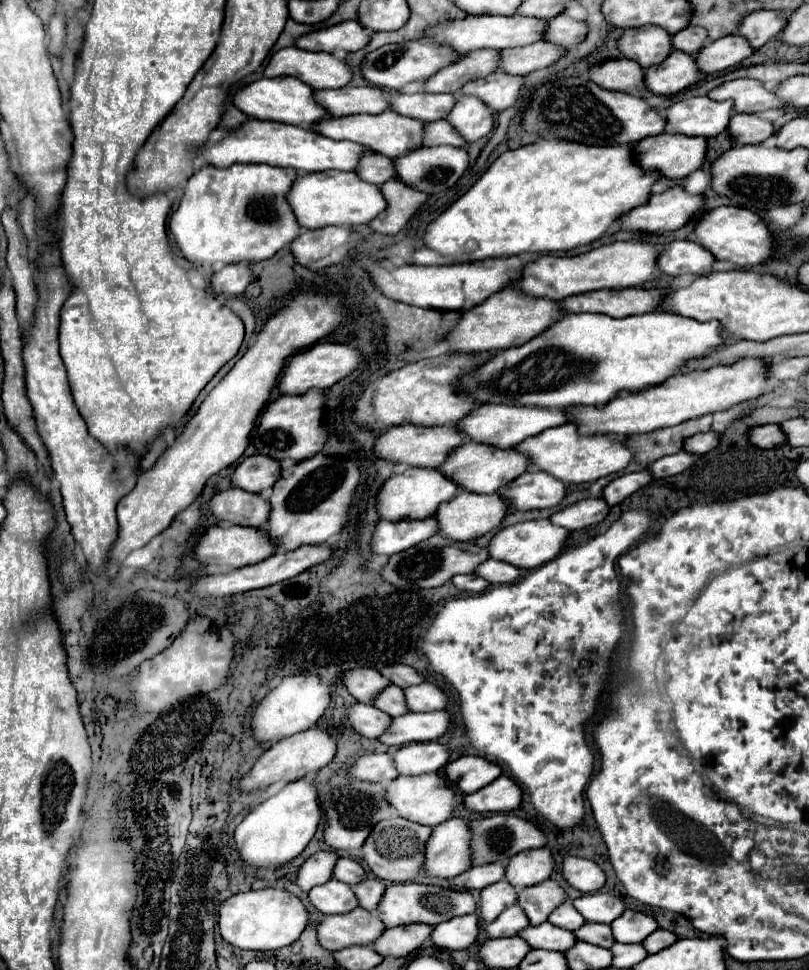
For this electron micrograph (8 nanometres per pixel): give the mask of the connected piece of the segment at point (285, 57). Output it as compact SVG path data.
M288 46L270 56L264 76L294 76L314 90L322 90L350 84L352 70L344 60L338 60L328 52L306 52L296 46Z

